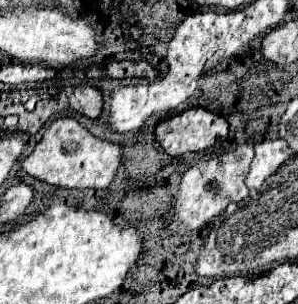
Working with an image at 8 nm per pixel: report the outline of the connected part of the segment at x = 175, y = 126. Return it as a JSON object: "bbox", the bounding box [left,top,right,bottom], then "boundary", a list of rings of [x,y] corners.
{"bbox":[155,108,229,156],"boundary":[[[189,108],[169,120],[159,122],[155,138],[169,156],[181,156],[185,152],[199,152],[209,146],[221,146],[229,136],[229,124],[221,114],[215,114],[205,108]]]}

